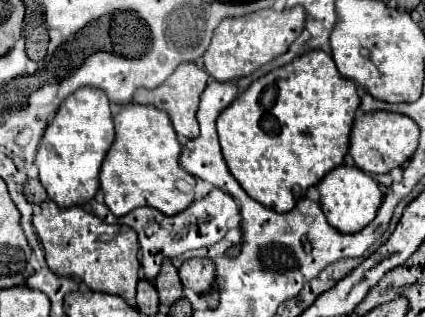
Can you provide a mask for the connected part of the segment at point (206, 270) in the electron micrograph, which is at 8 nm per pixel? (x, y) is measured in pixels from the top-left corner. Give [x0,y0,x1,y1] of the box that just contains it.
[179,257,215,293]

